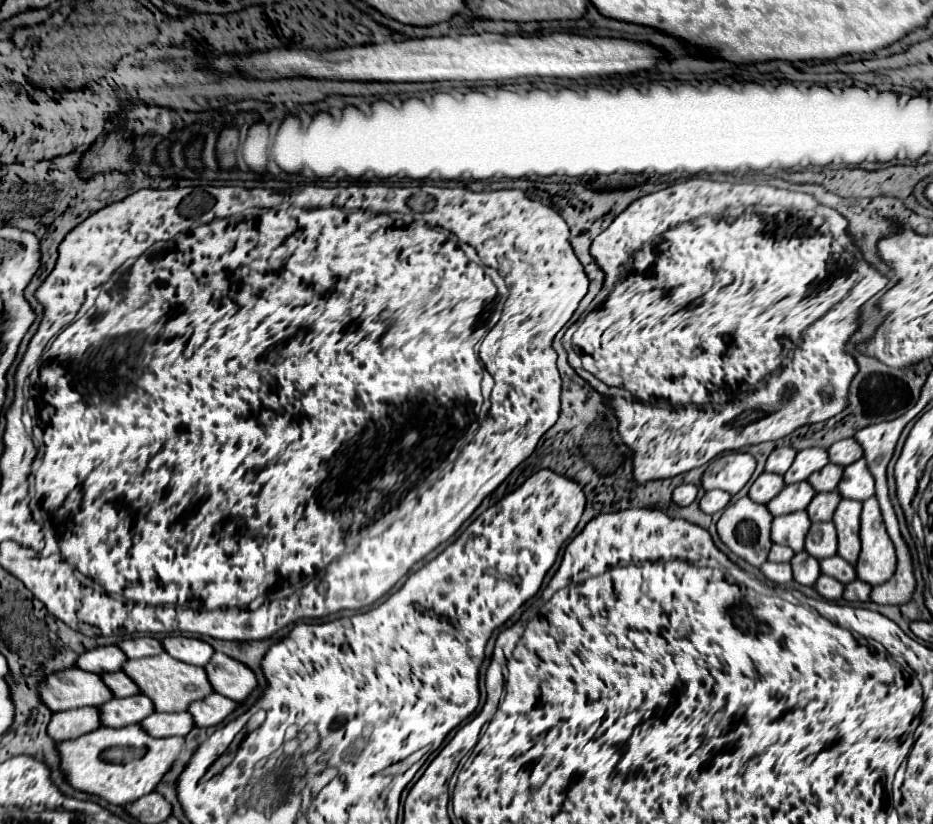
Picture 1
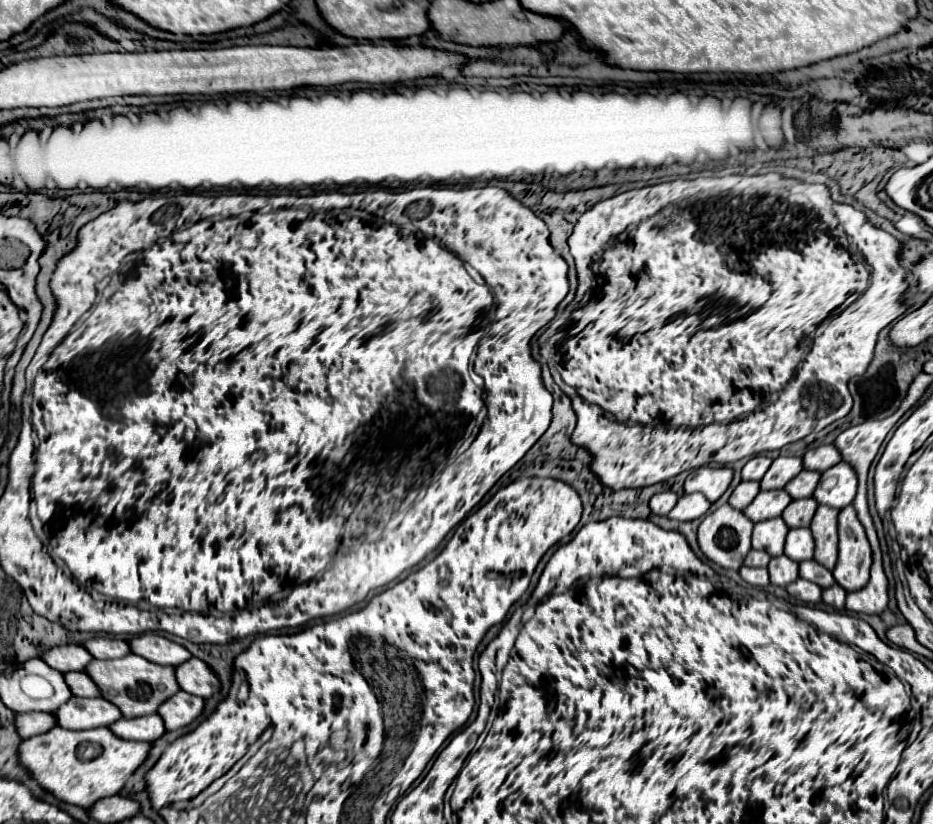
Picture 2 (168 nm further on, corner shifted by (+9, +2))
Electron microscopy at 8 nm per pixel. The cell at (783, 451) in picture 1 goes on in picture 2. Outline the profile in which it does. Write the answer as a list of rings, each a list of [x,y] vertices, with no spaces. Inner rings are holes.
[[[754,456],[746,462],[746,466],[742,468],[742,480],[762,480],[762,476],[766,474],[766,470],[770,468],[772,460],[766,456]]]

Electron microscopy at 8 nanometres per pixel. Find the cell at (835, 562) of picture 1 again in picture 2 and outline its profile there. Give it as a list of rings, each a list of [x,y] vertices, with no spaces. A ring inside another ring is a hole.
[[[806,560],[806,562],[800,562],[800,570],[798,570],[800,578],[808,580],[808,582],[814,582],[818,584],[820,588],[830,588],[834,584],[834,578],[832,578],[832,572],[822,568],[818,562],[814,560]]]

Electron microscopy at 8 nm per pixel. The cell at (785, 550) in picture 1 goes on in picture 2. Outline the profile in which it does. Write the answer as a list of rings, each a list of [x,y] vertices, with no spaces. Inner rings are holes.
[[[750,550],[746,560],[744,560],[744,566],[754,566],[754,568],[766,568],[766,564],[770,562],[770,556],[762,550]]]

